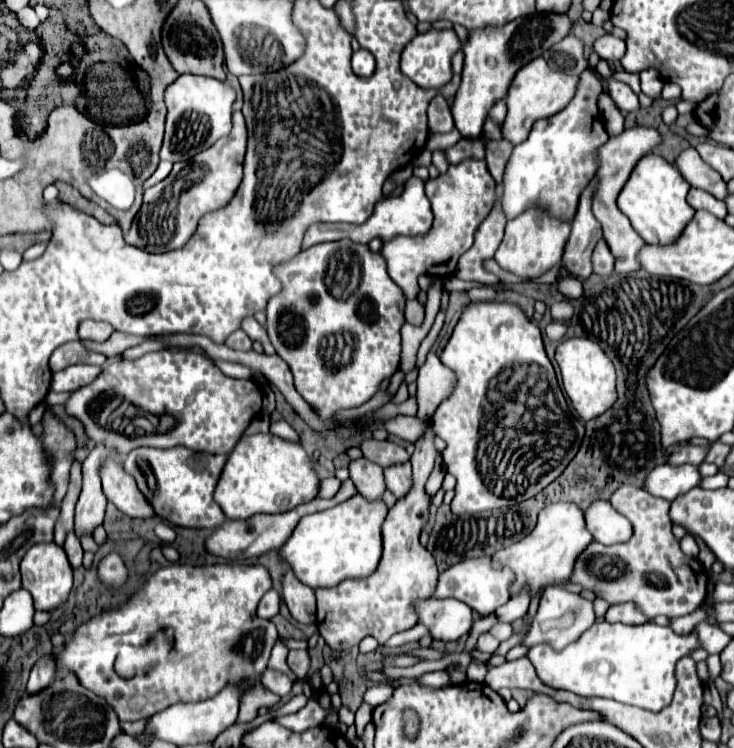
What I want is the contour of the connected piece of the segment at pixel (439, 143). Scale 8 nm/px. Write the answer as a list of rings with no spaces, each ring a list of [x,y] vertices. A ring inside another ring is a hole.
[[[457,129],[445,133],[445,135],[431,135],[427,141],[427,149],[435,151],[435,149],[449,149],[457,143]]]

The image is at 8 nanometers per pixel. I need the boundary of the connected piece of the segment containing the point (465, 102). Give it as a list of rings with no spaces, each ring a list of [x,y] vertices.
[[[533,13],[527,17],[519,17],[507,23],[501,29],[479,29],[469,35],[463,67],[463,81],[455,95],[455,103],[451,107],[455,125],[465,135],[481,135],[483,121],[497,99],[507,95],[511,79],[527,61],[541,57],[543,51],[559,43],[571,29],[573,21],[567,15],[551,15],[551,13]]]

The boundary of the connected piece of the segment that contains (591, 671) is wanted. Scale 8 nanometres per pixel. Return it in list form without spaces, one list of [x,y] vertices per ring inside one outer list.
[[[601,621],[591,625],[563,651],[553,651],[549,645],[535,645],[527,657],[545,685],[583,697],[607,697],[649,711],[661,711],[671,703],[675,691],[675,663],[695,647],[699,647],[695,633],[677,635],[671,627],[655,623],[623,625]]]

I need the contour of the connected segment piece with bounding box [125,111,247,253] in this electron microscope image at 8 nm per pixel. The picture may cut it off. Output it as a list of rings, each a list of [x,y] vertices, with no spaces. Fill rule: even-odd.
[[[241,111],[233,113],[233,129],[231,135],[213,143],[207,151],[195,155],[189,161],[181,161],[173,165],[169,177],[161,183],[153,185],[143,193],[143,205],[133,219],[125,241],[139,249],[147,249],[151,253],[165,253],[173,249],[181,249],[197,229],[197,221],[219,207],[223,207],[233,193],[237,191],[243,179],[243,157],[247,145],[247,129]],[[173,205],[177,207],[175,223],[173,223]]]

